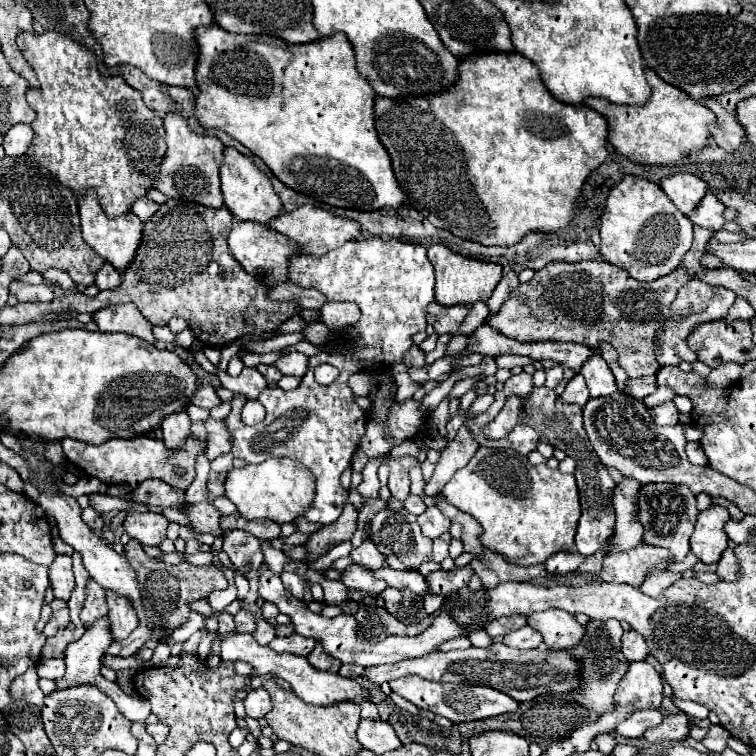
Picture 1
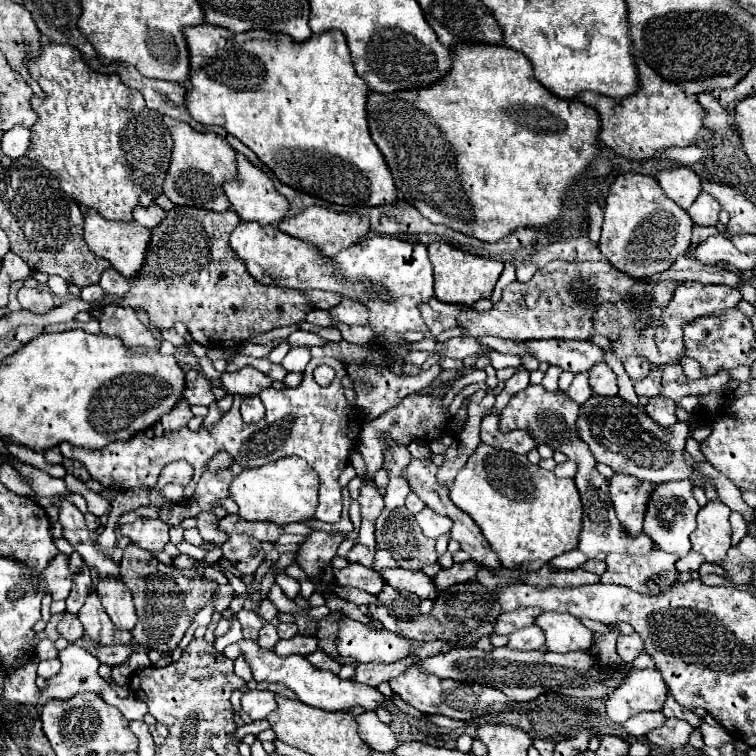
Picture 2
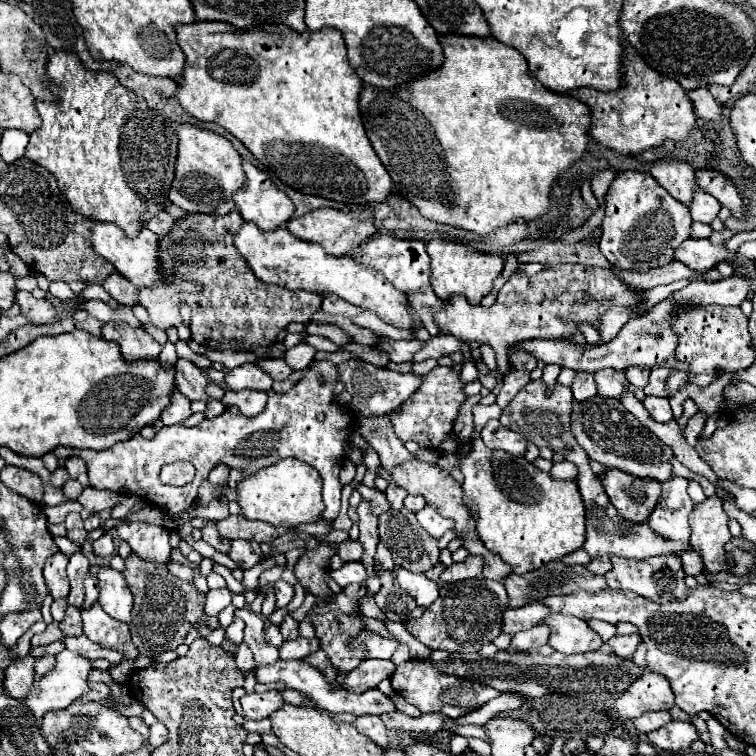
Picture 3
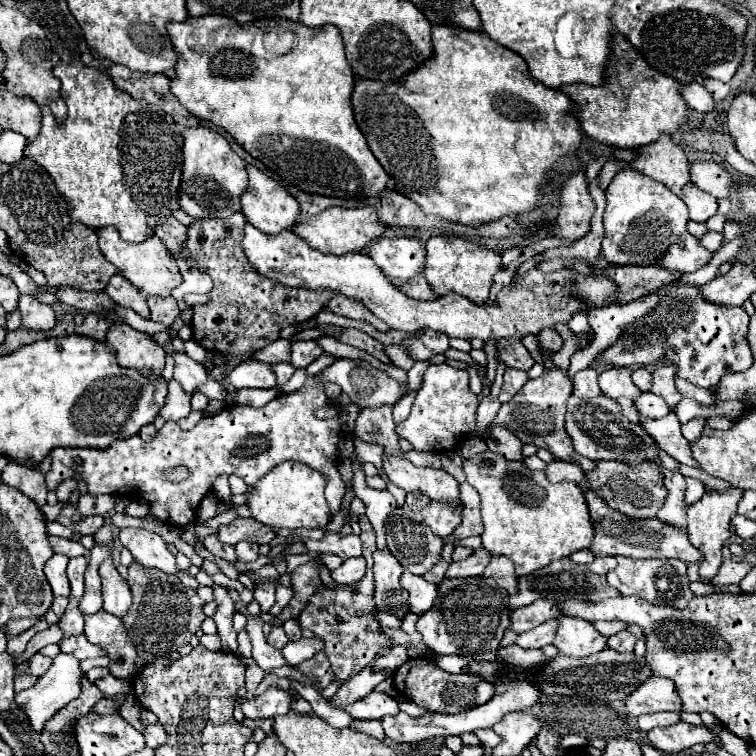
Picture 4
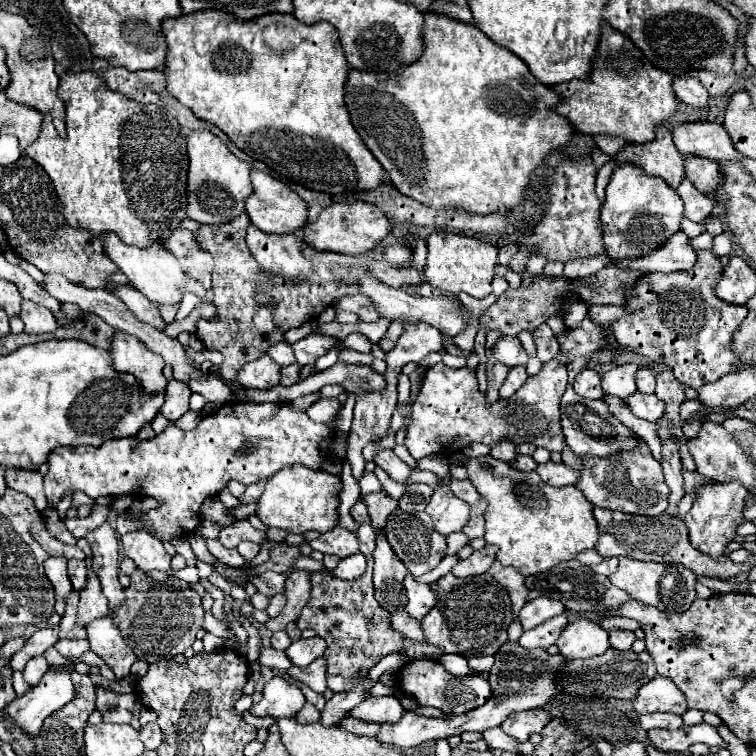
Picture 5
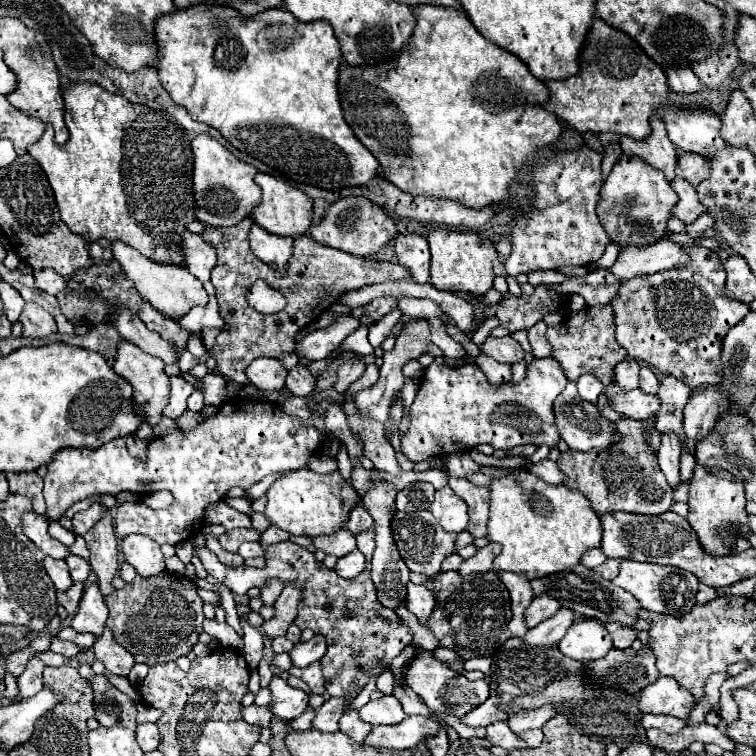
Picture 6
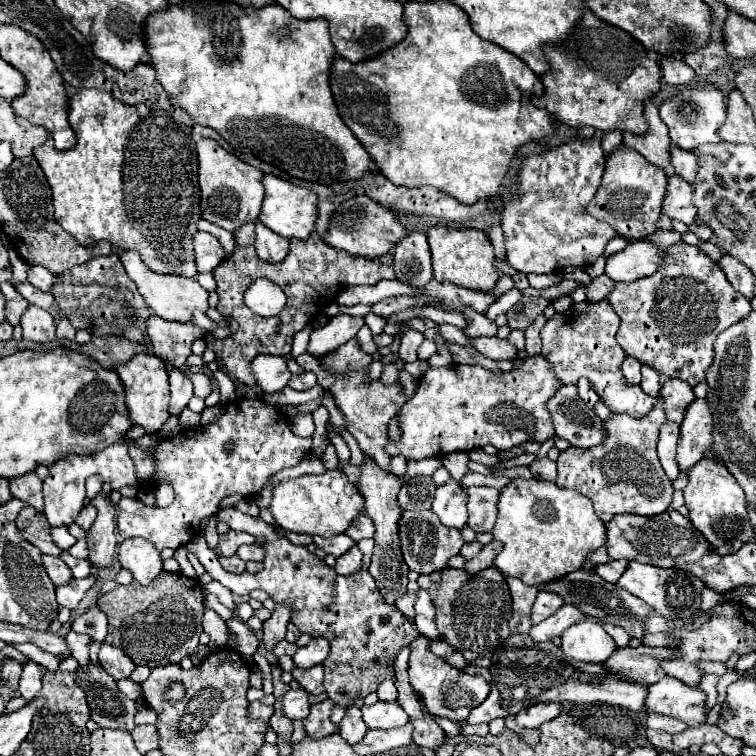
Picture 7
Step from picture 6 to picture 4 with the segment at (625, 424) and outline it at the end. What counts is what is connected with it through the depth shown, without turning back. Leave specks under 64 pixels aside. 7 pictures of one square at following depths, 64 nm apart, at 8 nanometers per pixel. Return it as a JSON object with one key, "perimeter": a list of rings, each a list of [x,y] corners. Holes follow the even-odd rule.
{"perimeter":[[[600,460],[596,462],[596,468],[586,472],[584,480],[578,484],[582,490],[584,488],[594,488],[596,494],[600,498],[604,498],[604,502],[630,516],[630,518],[654,518],[656,512],[664,506],[666,494],[668,490],[664,488],[662,482],[662,472],[658,464],[652,464],[652,460],[640,464],[640,468],[628,468],[628,464],[620,464],[620,462],[610,462],[610,460]]]}

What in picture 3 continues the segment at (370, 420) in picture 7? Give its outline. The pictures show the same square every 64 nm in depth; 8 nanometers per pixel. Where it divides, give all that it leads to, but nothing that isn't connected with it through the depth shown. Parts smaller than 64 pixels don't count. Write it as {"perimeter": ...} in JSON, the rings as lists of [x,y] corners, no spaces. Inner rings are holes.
{"perimeter":[[[408,460],[408,462],[402,462],[396,468],[392,468],[390,474],[392,474],[392,480],[398,486],[402,486],[404,490],[408,490],[408,494],[420,494],[420,496],[424,496],[426,502],[438,506],[438,510],[444,516],[454,518],[456,520],[456,530],[466,530],[466,524],[468,524],[468,508],[464,508],[460,504],[460,484],[446,470],[442,470],[436,464]]]}

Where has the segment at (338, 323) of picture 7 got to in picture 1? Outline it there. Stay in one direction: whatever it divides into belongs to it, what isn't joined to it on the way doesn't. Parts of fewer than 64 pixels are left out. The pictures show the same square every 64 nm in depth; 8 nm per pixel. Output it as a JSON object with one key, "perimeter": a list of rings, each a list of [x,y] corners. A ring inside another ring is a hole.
{"perimeter":[[[288,352],[276,362],[276,368],[282,374],[290,374],[290,376],[302,378],[306,368],[308,368],[308,356],[302,354],[302,352]]]}

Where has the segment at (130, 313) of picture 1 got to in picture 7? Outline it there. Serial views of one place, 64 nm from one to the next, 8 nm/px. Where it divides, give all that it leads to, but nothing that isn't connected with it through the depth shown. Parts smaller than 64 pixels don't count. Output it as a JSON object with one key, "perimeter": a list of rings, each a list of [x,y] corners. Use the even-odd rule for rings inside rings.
{"perimeter":[[[138,354],[128,364],[118,366],[116,374],[120,376],[120,380],[124,384],[126,408],[128,408],[130,422],[142,426],[146,430],[146,434],[156,434],[170,416],[170,412],[168,412],[170,392],[168,392],[168,374],[166,374],[164,362],[150,354]]]}

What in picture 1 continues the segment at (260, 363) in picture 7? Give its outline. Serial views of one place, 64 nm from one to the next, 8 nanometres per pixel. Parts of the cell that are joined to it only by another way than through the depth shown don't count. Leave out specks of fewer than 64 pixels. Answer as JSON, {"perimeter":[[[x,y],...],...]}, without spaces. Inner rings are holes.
{"perimeter":[[[244,368],[240,376],[230,376],[228,372],[218,372],[224,388],[230,392],[240,392],[246,398],[258,398],[258,394],[268,386],[268,380],[256,368]]]}

